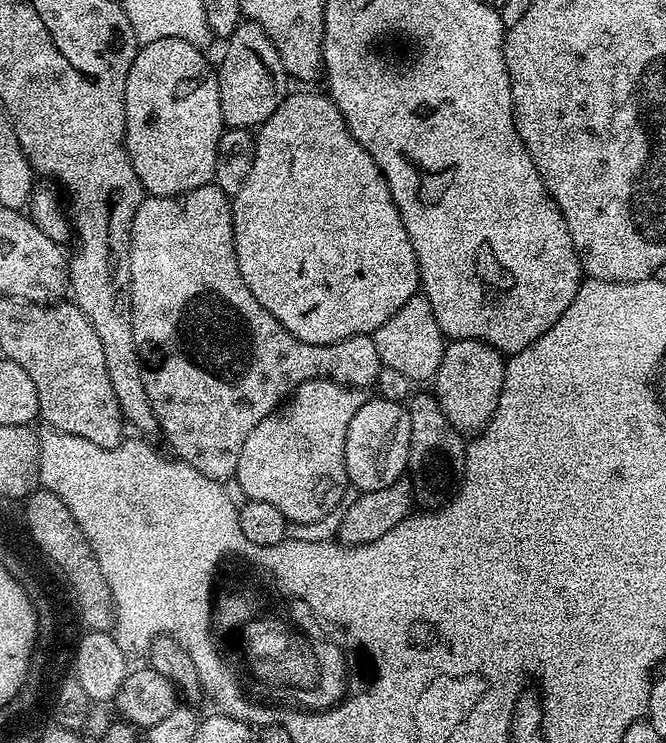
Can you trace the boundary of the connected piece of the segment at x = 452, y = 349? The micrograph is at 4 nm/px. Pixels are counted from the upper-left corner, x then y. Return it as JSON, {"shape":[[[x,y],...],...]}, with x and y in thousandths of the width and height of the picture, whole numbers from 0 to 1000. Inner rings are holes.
{"shape":[[[680,458],[667,470],[667,480],[658,493],[652,507],[652,532],[673,567],[694,584],[715,584],[721,577],[730,575],[742,552],[751,540],[751,526],[757,513],[758,480],[746,468],[737,468],[722,458]]]}

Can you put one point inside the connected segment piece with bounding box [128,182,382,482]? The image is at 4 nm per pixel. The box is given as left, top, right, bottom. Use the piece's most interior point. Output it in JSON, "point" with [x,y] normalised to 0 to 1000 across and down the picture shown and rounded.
{"point":[321,487]}

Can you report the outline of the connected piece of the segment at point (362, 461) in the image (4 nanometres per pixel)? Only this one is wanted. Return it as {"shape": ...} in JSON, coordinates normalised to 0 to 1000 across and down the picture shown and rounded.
{"shape":[[[569,536],[548,537],[544,552],[538,552],[526,567],[526,579],[520,579],[520,638],[524,653],[541,662],[586,654],[586,649],[608,639],[614,606],[616,563],[611,548]]]}

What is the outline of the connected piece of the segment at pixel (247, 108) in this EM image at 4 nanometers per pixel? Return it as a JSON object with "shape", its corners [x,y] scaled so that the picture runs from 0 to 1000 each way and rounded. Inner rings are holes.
{"shape":[[[368,26],[359,32],[347,48],[341,50],[339,59],[342,59],[342,66],[338,67],[330,86],[327,81],[333,159],[342,172],[378,175],[396,167],[399,159],[405,159],[405,153],[411,153],[411,148],[417,148],[417,143],[423,143],[423,137],[435,128],[435,117],[432,118],[435,104],[429,93],[426,93],[426,85],[411,62],[411,57],[405,57],[399,40],[393,40],[393,35],[387,35],[378,27]]]}

